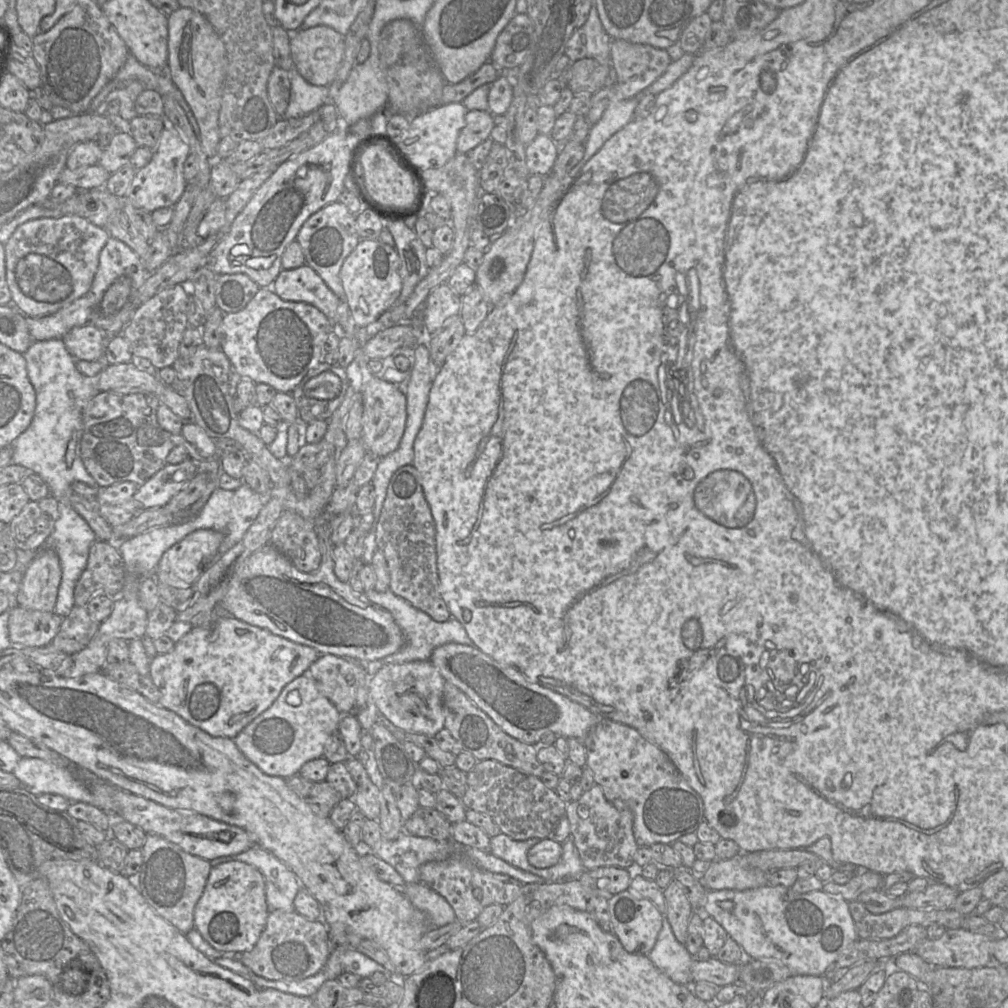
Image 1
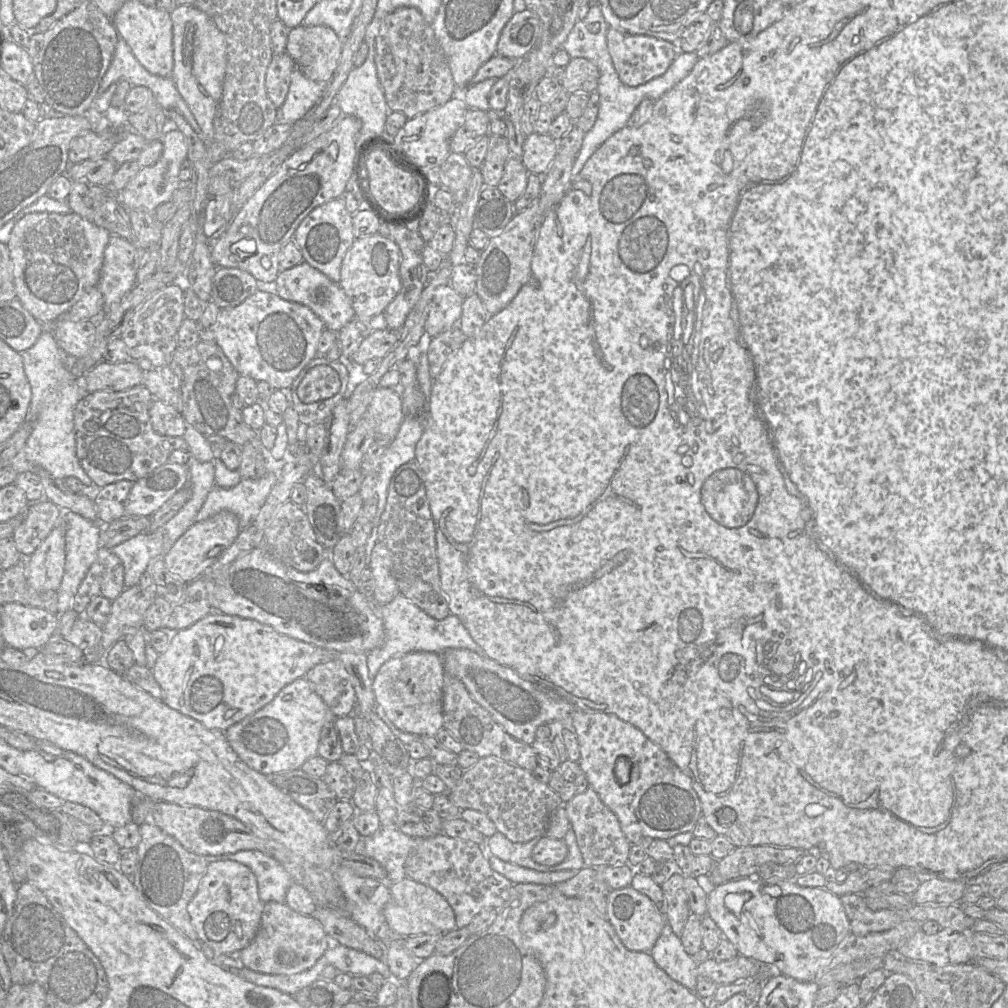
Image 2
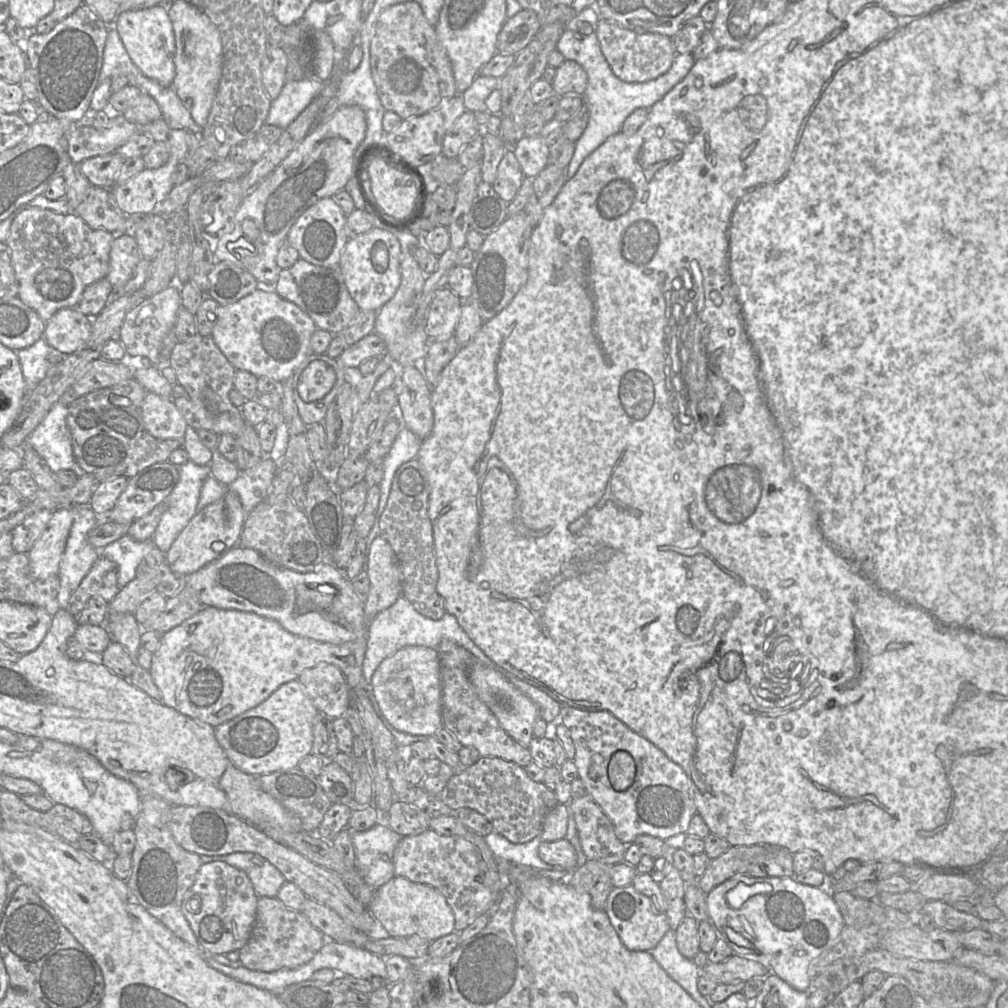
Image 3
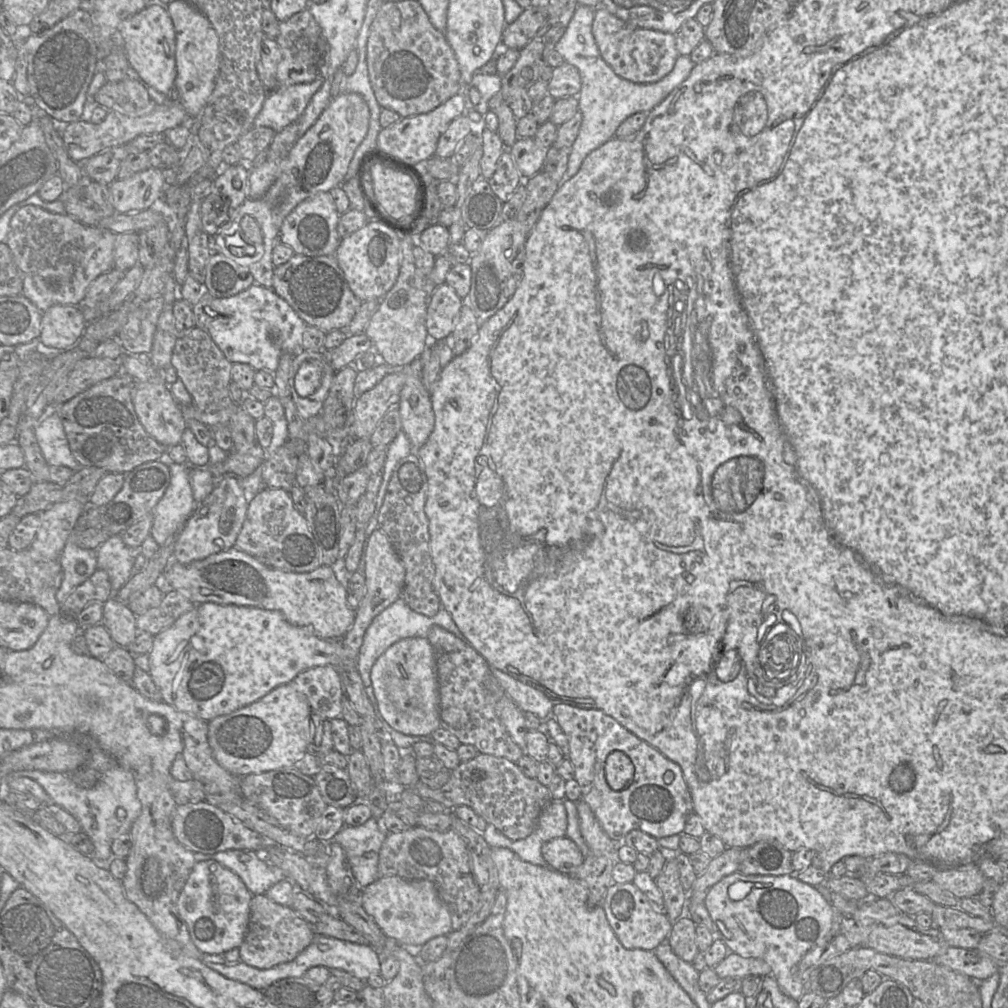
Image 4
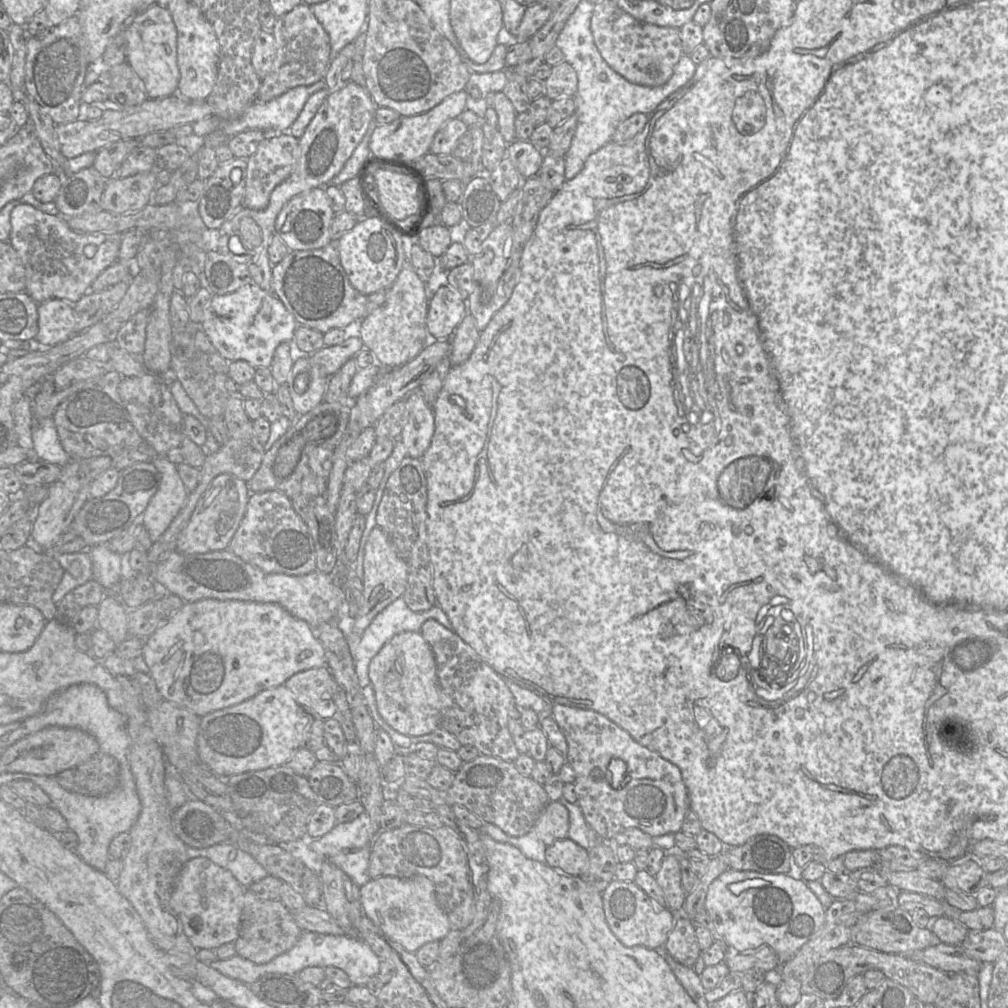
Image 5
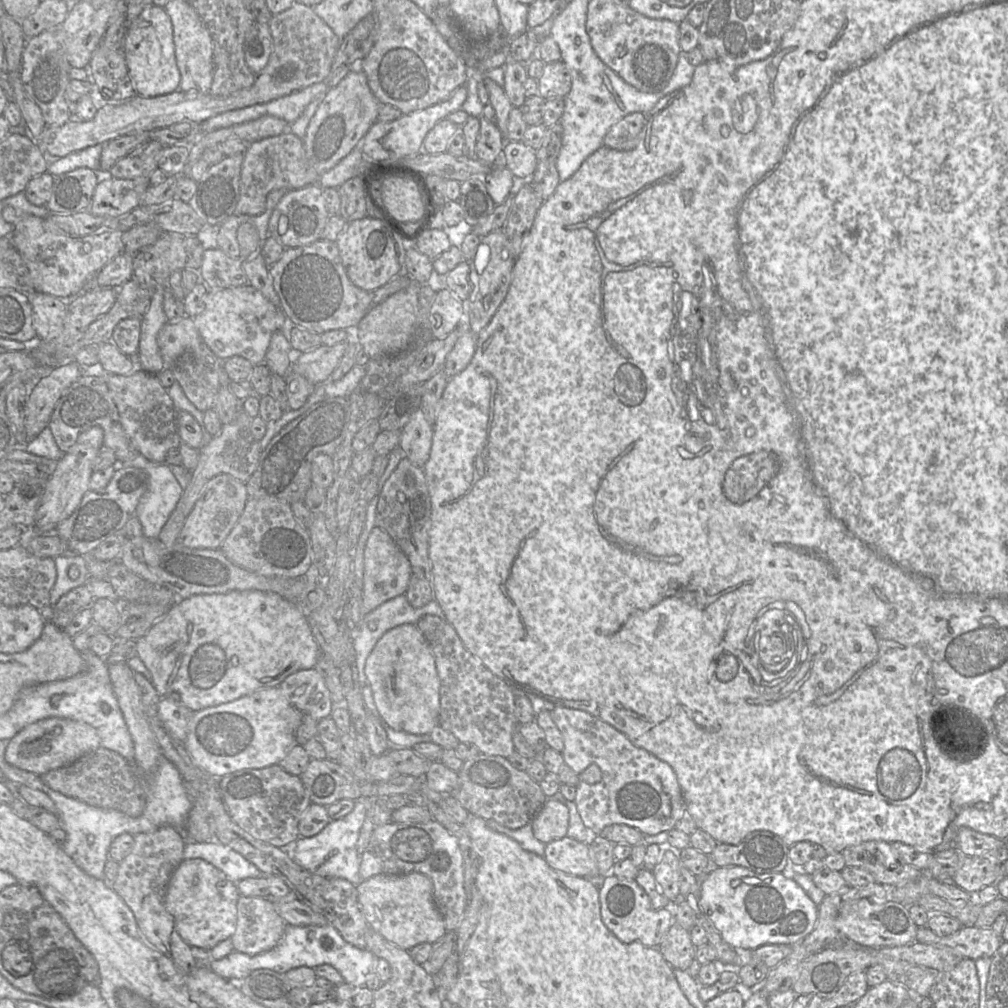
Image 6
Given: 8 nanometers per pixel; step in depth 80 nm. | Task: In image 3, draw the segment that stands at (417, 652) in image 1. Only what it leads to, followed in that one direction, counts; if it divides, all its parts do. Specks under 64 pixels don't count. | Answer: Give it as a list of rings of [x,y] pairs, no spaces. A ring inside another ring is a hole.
[[[400,596],[393,605],[375,615],[368,624],[367,647],[363,661],[363,674],[368,687],[371,687],[372,676],[380,663],[396,651],[411,645],[434,648],[437,651],[437,646],[445,639],[465,648],[481,663],[498,667],[471,640],[454,615],[446,612],[439,620],[430,619],[419,613],[406,598]]]

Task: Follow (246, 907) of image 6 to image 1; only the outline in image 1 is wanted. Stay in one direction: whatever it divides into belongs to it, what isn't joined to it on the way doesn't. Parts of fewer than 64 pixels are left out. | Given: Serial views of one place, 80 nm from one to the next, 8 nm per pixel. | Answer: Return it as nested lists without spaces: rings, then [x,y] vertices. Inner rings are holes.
[[[296,911],[269,913],[266,926],[252,950],[240,960],[255,975],[274,981],[299,981],[321,971],[331,953],[331,941],[322,920],[310,921]]]

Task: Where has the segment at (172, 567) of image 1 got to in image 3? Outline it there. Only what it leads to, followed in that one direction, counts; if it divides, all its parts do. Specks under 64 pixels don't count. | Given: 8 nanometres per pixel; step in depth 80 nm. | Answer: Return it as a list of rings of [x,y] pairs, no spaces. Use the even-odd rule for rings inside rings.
[[[233,491],[196,513],[166,552],[171,570],[178,576],[192,574],[238,545],[246,515],[239,496]]]

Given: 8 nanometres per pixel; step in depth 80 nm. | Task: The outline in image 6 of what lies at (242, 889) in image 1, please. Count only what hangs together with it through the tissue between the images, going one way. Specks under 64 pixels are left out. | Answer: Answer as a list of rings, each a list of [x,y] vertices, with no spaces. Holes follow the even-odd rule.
[[[193,858],[193,859],[184,859],[179,866],[175,869],[172,874],[170,881],[168,883],[166,894],[164,896],[164,906],[169,914],[171,914],[175,920],[176,928],[181,936],[181,938],[191,947],[202,948],[206,950],[211,950],[220,942],[231,939],[236,930],[237,925],[237,902],[239,900],[240,894],[237,889],[236,883],[230,881],[227,876],[218,868],[210,864],[209,862],[201,859],[201,858]]]

